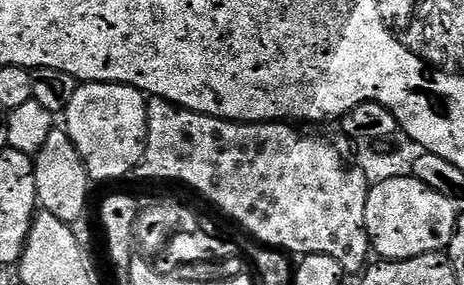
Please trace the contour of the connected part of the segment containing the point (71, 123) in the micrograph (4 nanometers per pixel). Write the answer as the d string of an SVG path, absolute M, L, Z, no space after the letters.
M112 81L80 83L77 91L73 91L73 99L69 102L67 112L62 114L61 121L69 139L73 139L92 182L119 181L138 170L147 146L147 102L143 90L131 85L114 85Z

